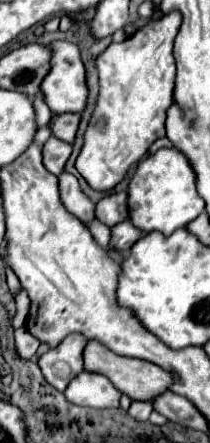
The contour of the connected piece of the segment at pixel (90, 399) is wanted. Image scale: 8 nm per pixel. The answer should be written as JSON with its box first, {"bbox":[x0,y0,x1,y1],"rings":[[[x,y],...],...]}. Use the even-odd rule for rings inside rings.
{"bbox":[65,370,121,408],"rings":[[[87,370],[77,374],[77,378],[71,380],[65,390],[65,398],[71,404],[89,406],[89,408],[119,406],[119,396],[121,392],[115,390],[115,386],[111,386],[109,378],[103,378],[103,374],[95,374]]]}

